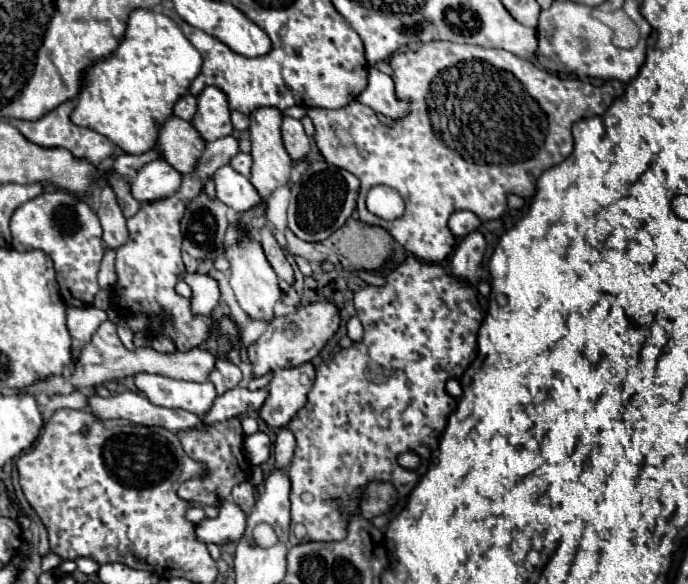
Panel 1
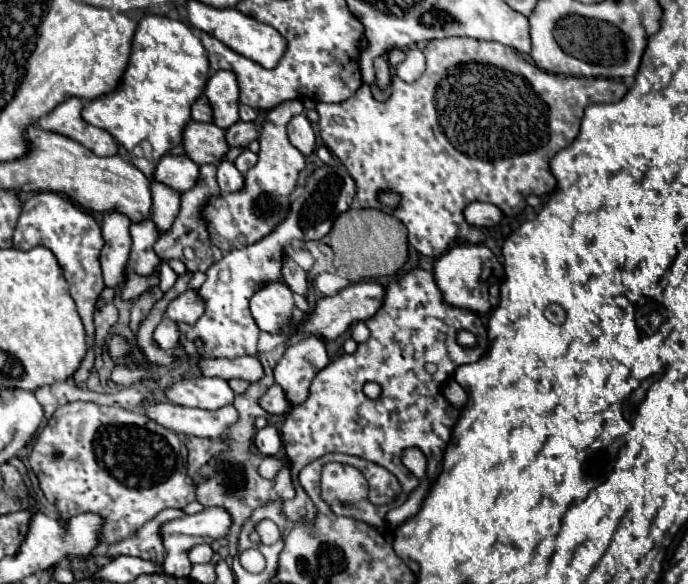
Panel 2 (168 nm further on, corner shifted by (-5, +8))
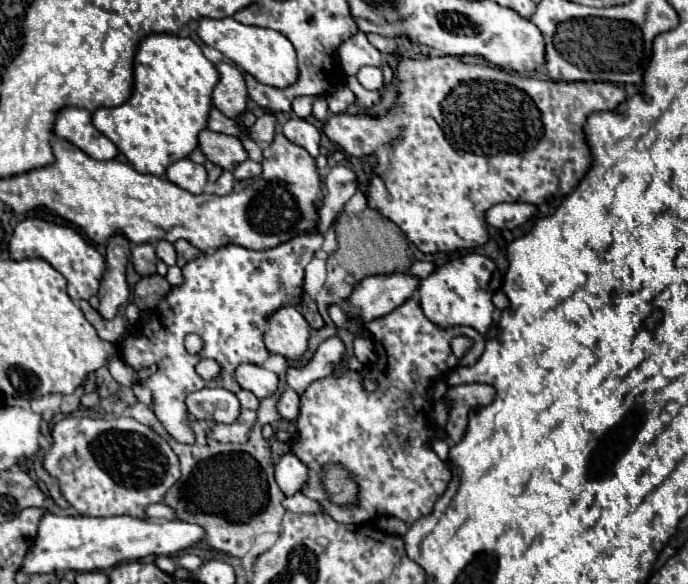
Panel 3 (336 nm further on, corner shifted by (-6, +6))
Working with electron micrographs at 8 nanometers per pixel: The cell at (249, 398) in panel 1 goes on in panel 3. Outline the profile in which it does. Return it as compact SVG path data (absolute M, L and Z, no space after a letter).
M286 389L282 393L276 409L278 409L278 413L280 413L282 419L294 421L298 417L298 409L300 409L300 397L298 397L298 393L294 389Z

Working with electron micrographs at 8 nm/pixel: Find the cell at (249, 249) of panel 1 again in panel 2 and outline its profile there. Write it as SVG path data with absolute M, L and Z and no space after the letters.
M269 283L251 299L251 313L261 331L271 335L289 335L295 311L293 293L285 283Z

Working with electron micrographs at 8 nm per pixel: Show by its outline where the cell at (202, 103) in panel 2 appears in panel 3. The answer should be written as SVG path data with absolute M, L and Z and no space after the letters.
M216 107L210 109L208 129L210 129L210 131L218 131L218 133L226 133L226 135L236 135L236 137L240 137L240 139L246 137L246 131L240 131L240 127L236 125L236 121L234 121L234 119L228 119L226 115L222 115Z

